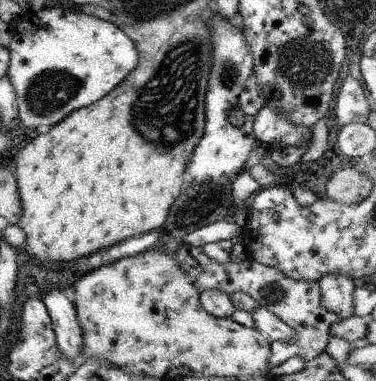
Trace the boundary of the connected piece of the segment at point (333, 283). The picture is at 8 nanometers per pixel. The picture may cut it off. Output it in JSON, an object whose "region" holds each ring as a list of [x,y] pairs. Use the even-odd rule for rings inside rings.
{"region":[[[328,274],[318,283],[321,306],[326,311],[335,313],[337,321],[355,315],[353,301],[356,287],[353,279],[343,275]]]}

